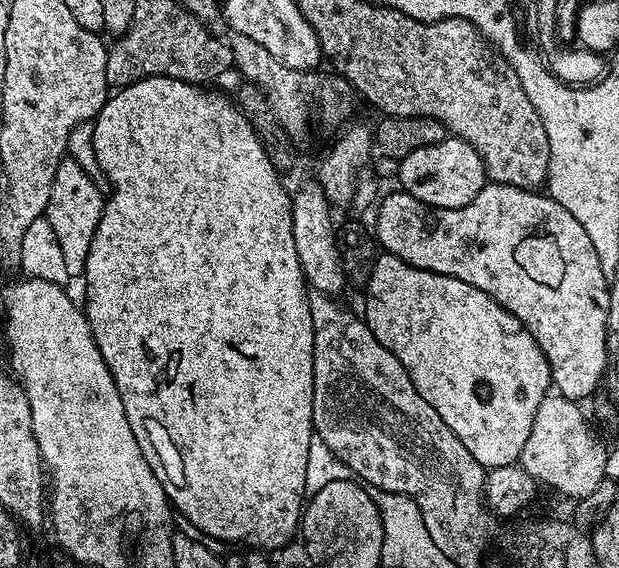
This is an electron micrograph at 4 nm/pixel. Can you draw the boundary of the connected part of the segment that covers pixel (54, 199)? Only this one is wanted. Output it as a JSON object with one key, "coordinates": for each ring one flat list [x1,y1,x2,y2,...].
{"coordinates":[[72,158,61,161,55,182,51,186,51,198,45,207,44,218,49,220,59,247,63,250,64,265,70,278,84,277,87,266,87,254,91,250,91,238,95,238,95,230,99,226,101,211,105,208,106,197,102,189,85,173,81,164]]}

